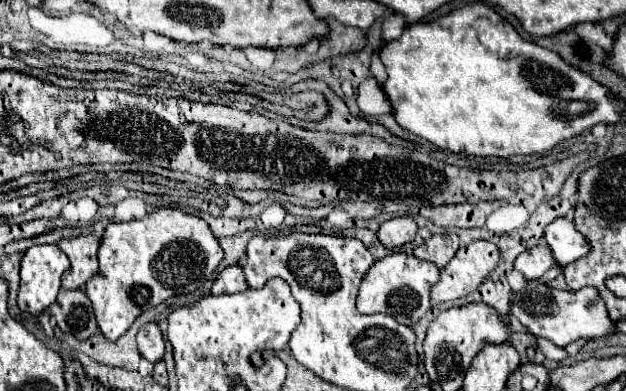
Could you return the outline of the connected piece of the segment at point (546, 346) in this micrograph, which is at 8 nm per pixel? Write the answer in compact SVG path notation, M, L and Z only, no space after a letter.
M536 338L536 340L538 340L538 348L542 350L542 354L544 354L546 358L556 360L556 362L560 362L560 360L564 360L564 358L566 358L564 348L560 348L560 346L556 346L556 344L552 344L552 342L548 342L548 340L544 340L544 338Z

